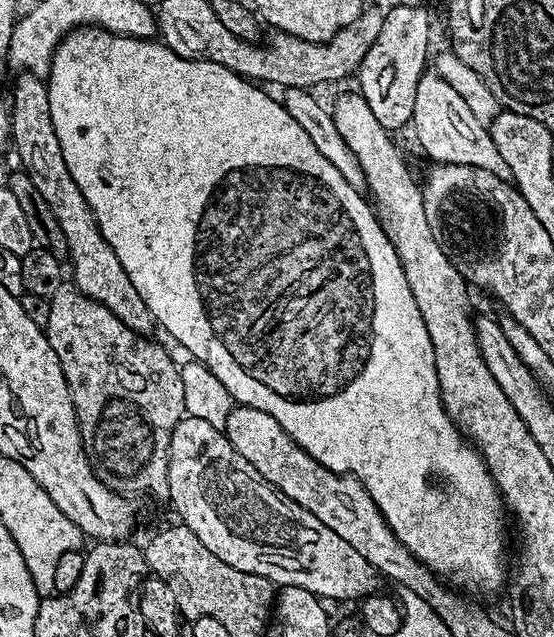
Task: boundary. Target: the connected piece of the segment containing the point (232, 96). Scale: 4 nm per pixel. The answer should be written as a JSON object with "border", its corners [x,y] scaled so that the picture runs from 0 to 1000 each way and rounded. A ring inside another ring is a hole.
{"border":[[[146,41],[108,61],[99,82],[94,83],[94,100],[87,105],[83,127],[90,151],[90,188],[97,188],[97,207],[105,212],[105,228],[112,231],[112,246],[119,250],[119,264],[126,264],[126,276],[134,276],[134,289],[141,289],[148,308],[155,308],[155,320],[162,320],[184,370],[199,383],[199,389],[206,389],[220,421],[227,421],[227,433],[235,433],[235,446],[249,452],[249,465],[256,465],[264,484],[271,484],[280,510],[287,516],[291,512],[321,542],[334,543],[347,554],[341,557],[352,567],[375,575],[379,584],[386,584],[386,590],[394,590],[394,597],[408,603],[408,615],[415,615],[421,633],[466,641],[473,647],[487,647],[487,653],[495,653],[495,659],[509,666],[513,677],[560,716],[567,716],[574,728],[596,735],[606,744],[626,744],[650,755],[661,766],[661,772],[668,772],[668,779],[682,791],[711,841],[762,887],[774,889],[796,909],[807,911],[818,922],[836,923],[847,934],[866,936],[859,932],[892,931],[908,914],[913,914],[913,901],[910,907],[910,813],[913,815],[910,782],[895,765],[895,755],[881,739],[881,732],[866,708],[839,683],[832,681],[829,672],[818,666],[801,644],[794,626],[791,584],[783,571],[783,540],[776,540],[776,521],[769,521],[769,502],[762,502],[762,490],[755,490],[755,477],[747,471],[747,458],[740,458],[740,446],[733,440],[733,427],[726,421],[722,403],[715,400],[708,378],[693,369],[693,356],[686,353],[681,331],[668,322],[666,312],[644,294],[634,292],[617,276],[617,270],[610,270],[610,264],[603,264],[603,257],[596,257],[596,251],[588,251],[588,245],[574,239],[574,232],[567,232],[567,220],[560,220],[545,195],[538,195],[538,188],[531,188],[531,182],[516,176],[511,159],[498,155],[496,160],[477,143],[482,140],[471,138],[435,116],[415,113],[415,107],[401,107],[401,100],[321,88],[307,74],[298,72],[294,64],[273,60],[233,60],[227,53],[202,53],[197,47],[184,47],[177,41]],[[778,749],[789,750],[794,763],[780,763]]]}

